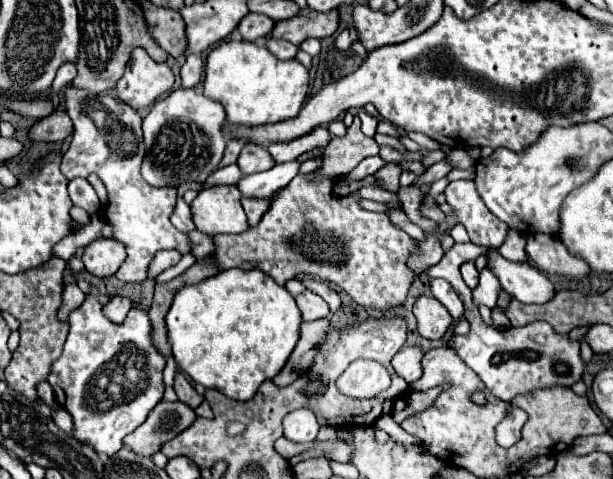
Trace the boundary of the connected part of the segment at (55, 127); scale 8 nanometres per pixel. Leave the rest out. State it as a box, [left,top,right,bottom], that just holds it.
[30,110,72,142]

